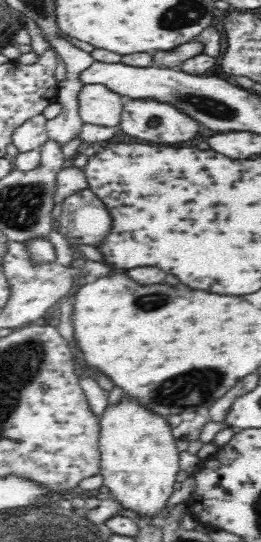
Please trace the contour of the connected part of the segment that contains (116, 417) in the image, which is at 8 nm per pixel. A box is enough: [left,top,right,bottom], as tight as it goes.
[99,396,179,515]

